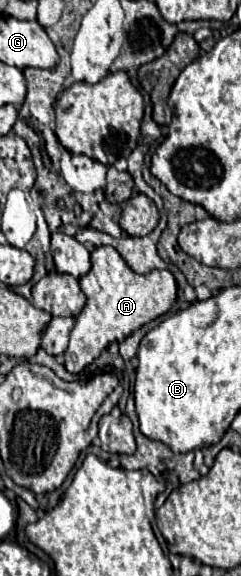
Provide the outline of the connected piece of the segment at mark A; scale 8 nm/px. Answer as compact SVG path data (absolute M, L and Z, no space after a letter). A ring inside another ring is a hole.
M109 245L95 247L91 251L91 271L79 279L79 285L87 297L87 303L75 317L69 347L63 355L63 363L69 373L81 373L101 355L103 349L107 349L109 343L123 341L145 323L167 313L177 297L177 283L171 271L155 269L151 273L139 275L123 261L119 251Z

